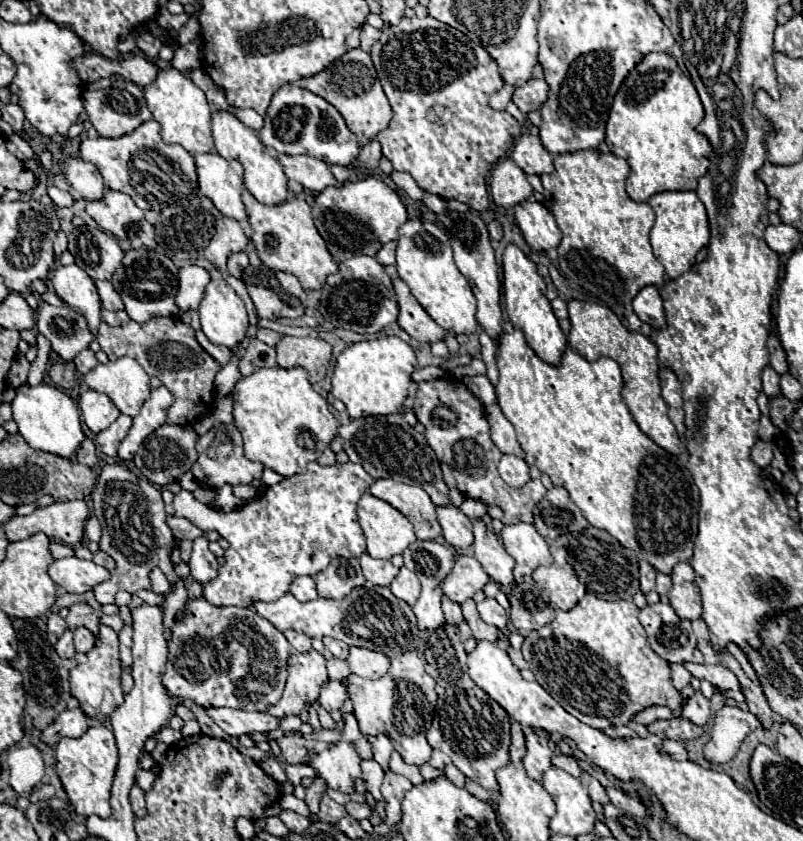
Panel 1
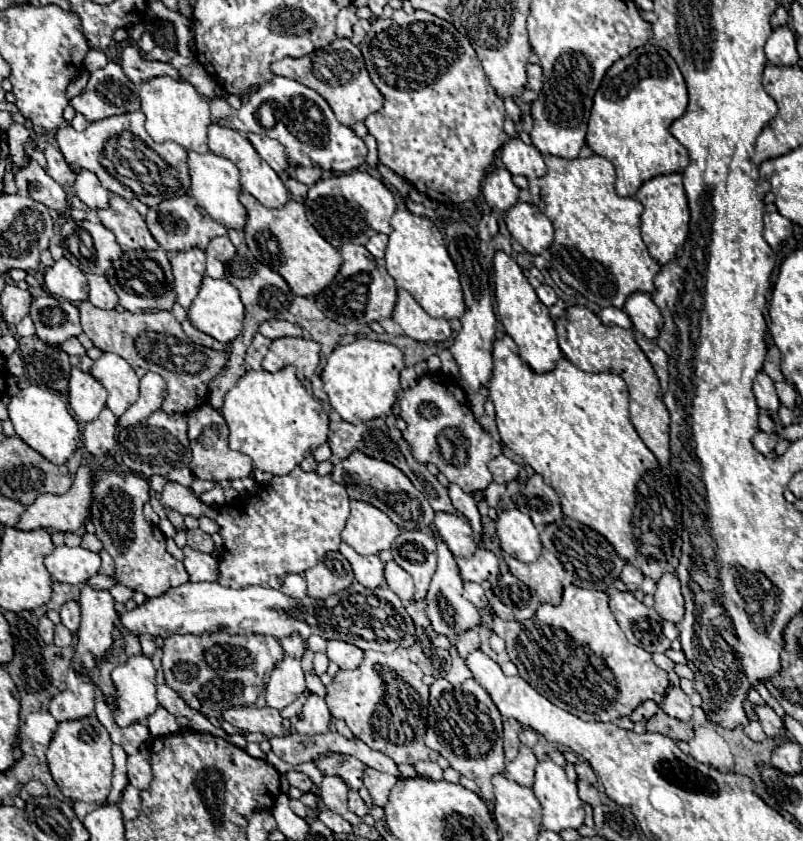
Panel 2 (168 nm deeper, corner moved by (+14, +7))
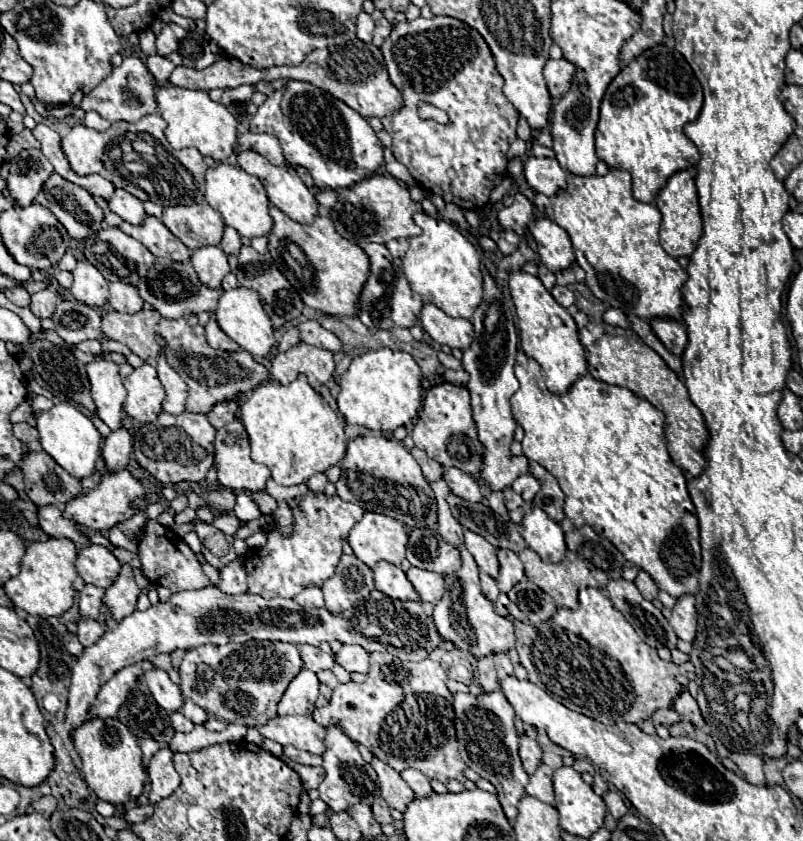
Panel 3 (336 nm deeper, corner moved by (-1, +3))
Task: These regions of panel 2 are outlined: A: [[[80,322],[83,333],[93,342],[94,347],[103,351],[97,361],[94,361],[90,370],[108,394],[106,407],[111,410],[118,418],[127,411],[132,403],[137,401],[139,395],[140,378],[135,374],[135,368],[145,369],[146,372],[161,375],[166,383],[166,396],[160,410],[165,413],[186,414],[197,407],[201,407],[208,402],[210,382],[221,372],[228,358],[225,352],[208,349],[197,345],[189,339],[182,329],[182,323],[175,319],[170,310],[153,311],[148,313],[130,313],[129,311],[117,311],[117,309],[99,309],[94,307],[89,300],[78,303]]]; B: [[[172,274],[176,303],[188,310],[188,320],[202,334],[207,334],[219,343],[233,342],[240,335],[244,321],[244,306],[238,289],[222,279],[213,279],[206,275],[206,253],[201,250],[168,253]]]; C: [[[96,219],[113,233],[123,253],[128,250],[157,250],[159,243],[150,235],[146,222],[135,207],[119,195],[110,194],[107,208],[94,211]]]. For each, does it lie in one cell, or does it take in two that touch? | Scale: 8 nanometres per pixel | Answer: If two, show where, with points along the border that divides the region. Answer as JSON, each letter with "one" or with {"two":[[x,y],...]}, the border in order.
{"A":{"two":[[104,352],[114,352],[122,356],[134,368]]},"B":{"two":[[205,274],[197,292],[188,310]]},"C":"one"}

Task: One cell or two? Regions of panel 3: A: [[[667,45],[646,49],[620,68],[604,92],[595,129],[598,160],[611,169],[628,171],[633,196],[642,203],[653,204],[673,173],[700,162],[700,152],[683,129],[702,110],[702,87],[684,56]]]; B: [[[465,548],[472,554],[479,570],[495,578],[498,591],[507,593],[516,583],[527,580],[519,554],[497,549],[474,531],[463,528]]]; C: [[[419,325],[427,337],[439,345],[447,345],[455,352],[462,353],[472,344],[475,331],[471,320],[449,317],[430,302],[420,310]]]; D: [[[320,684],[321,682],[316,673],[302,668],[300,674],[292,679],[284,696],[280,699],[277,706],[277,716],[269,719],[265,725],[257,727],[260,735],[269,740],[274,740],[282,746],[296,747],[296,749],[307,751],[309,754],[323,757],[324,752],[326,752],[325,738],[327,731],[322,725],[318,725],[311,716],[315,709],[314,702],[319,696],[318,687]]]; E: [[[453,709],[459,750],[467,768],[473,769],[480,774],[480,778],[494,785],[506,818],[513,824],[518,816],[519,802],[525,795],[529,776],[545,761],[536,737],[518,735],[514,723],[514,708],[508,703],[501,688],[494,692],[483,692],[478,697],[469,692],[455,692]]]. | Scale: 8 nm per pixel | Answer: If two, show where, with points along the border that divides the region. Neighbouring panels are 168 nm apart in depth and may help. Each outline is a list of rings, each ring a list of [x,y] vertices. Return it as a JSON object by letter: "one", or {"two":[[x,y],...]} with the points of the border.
{"A":"one","B":{"two":[[497,549],[496,557],[499,563],[499,571],[496,578]]},"C":"one","D":{"two":[[310,714],[293,714],[277,716]]},"E":{"two":[[519,736],[518,756],[522,768],[529,775]]}}

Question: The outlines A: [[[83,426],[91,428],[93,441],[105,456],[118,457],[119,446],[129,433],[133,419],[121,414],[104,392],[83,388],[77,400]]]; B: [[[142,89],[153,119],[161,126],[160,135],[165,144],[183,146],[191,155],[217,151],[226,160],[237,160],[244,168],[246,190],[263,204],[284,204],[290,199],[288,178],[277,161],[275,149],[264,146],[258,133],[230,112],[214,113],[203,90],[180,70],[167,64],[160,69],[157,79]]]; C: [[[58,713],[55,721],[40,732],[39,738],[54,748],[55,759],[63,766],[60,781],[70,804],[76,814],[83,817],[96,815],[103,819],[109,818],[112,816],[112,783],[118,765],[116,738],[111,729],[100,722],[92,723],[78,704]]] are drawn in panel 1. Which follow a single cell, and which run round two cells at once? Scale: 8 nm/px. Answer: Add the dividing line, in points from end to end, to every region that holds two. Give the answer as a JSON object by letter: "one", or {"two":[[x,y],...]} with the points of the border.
{"A":{"two":[[121,414],[106,428],[98,431],[93,436]]},"B":{"two":[[213,112],[211,114],[211,134],[216,150]]},"C":{"two":[[92,723],[79,737],[63,737],[55,747]]}}

